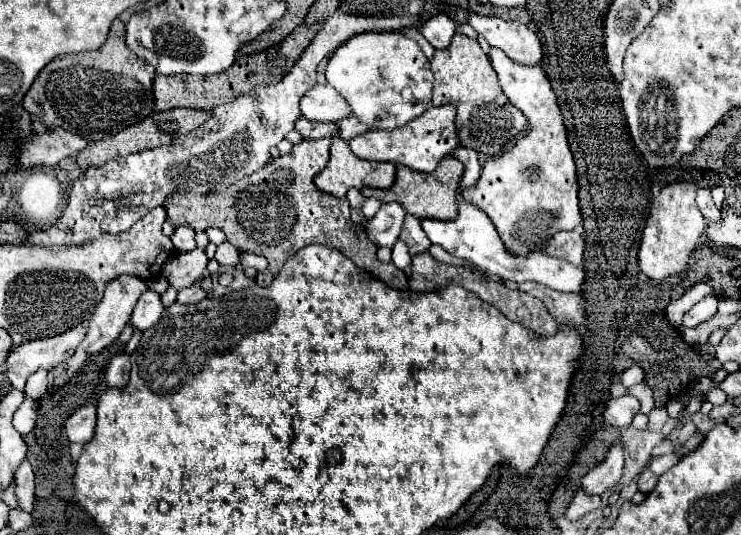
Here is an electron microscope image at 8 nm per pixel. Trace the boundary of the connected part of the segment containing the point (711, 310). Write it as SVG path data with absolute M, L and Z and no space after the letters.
M705 297L683 315L683 325L697 327L697 325L713 319L715 313L717 313L717 297Z

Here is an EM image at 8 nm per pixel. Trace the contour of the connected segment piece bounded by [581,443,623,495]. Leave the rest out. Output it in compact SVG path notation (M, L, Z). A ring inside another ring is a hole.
M617 443L609 449L605 461L597 467L593 467L581 481L583 491L587 495L601 495L609 489L613 489L621 479L623 469L623 445Z

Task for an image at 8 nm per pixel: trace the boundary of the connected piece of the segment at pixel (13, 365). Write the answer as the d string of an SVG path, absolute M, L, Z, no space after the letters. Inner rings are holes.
M77 325L77 329L69 329L57 337L29 341L19 345L7 355L7 377L11 385L25 393L27 377L37 369L53 369L65 359L69 359L75 347L85 337L85 327Z

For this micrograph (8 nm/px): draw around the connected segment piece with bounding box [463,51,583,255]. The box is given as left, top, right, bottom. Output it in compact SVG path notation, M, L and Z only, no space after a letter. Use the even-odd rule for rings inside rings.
M489 51L489 59L499 73L505 95L525 113L529 125L525 137L519 139L511 151L485 161L477 185L465 189L463 197L491 217L499 237L511 253L527 255L529 251L545 249L553 233L573 231L581 225L577 167L567 141L563 115L545 71L541 67L519 65L503 51Z

